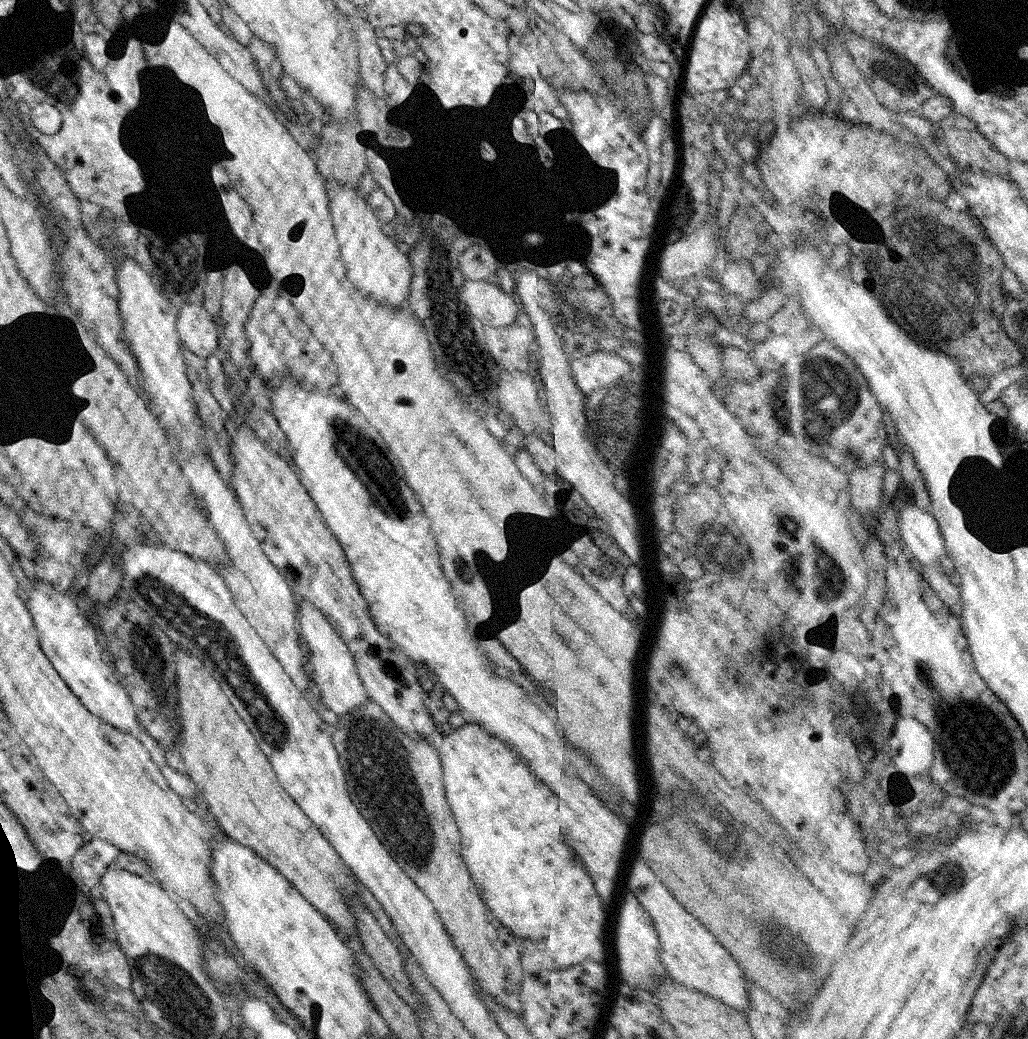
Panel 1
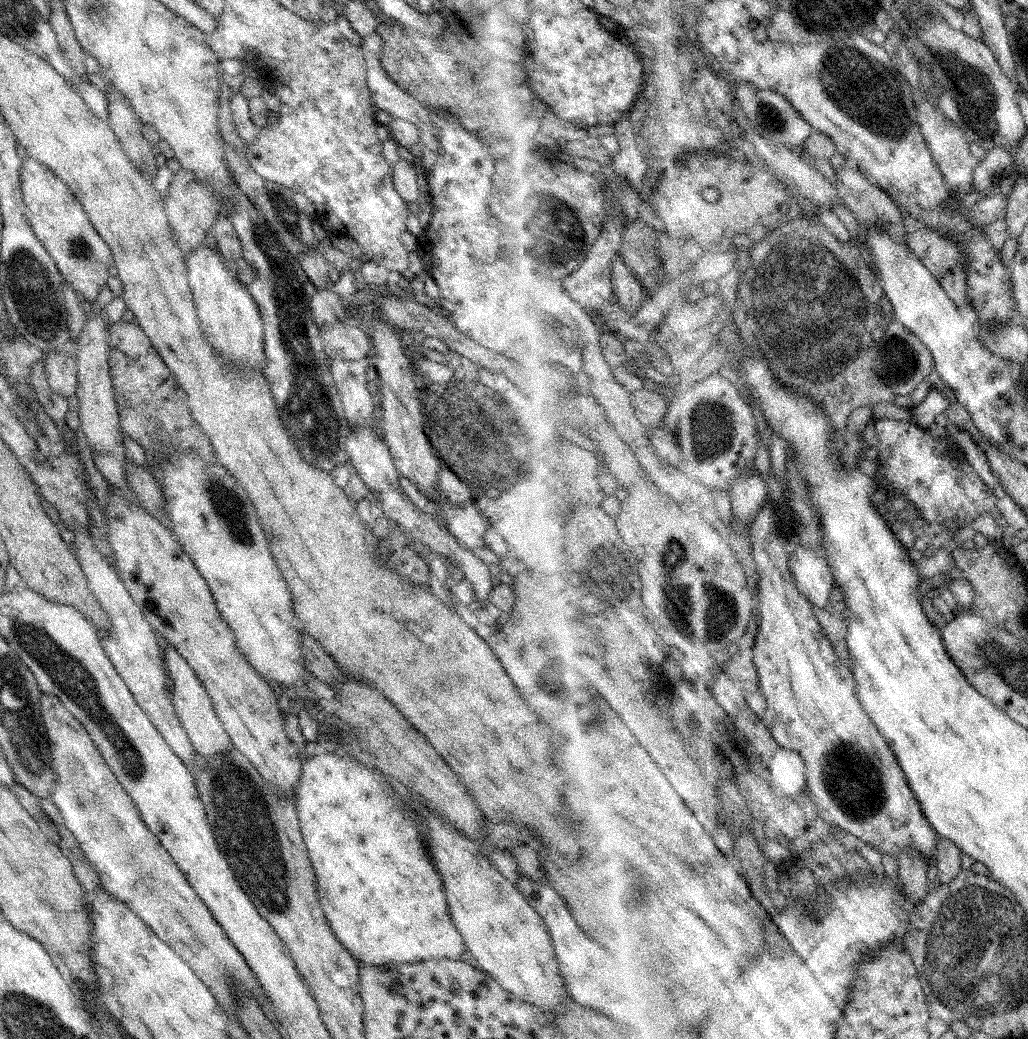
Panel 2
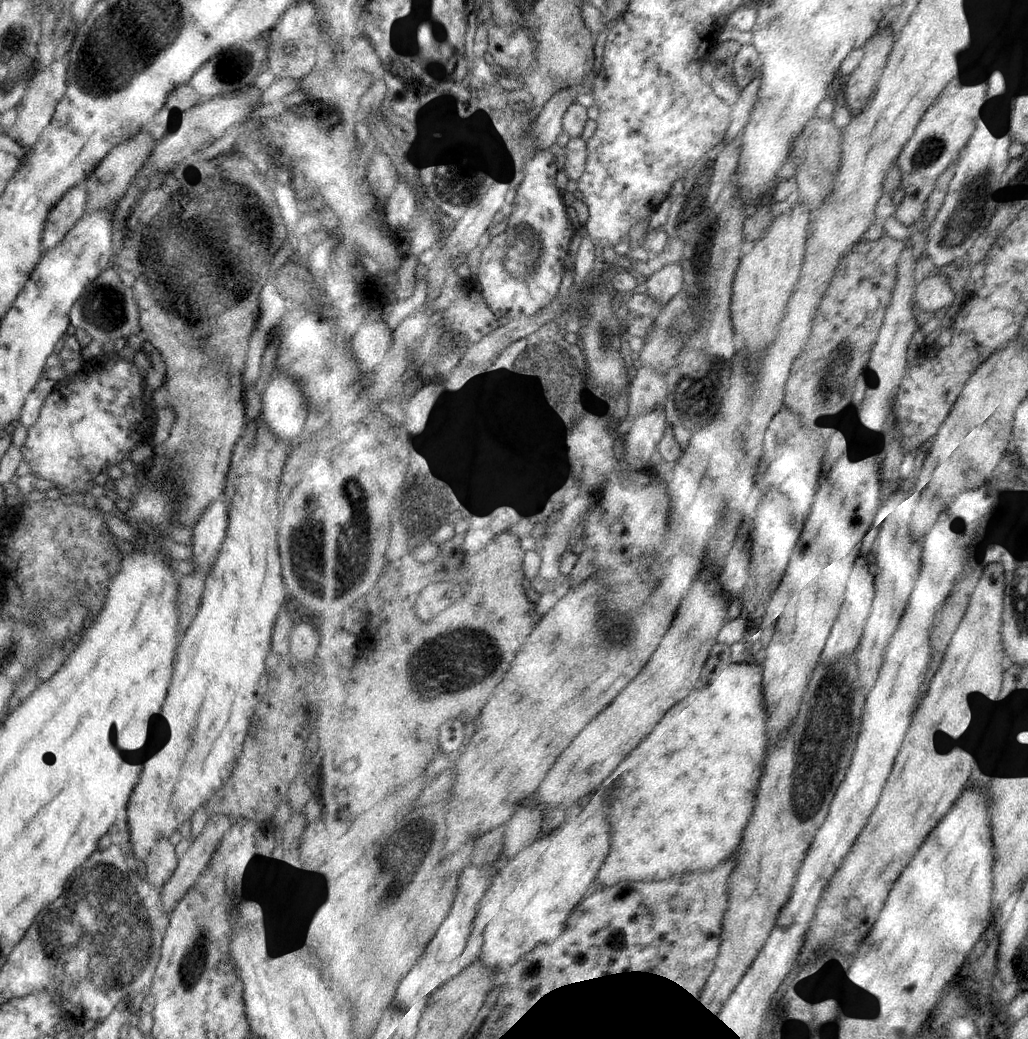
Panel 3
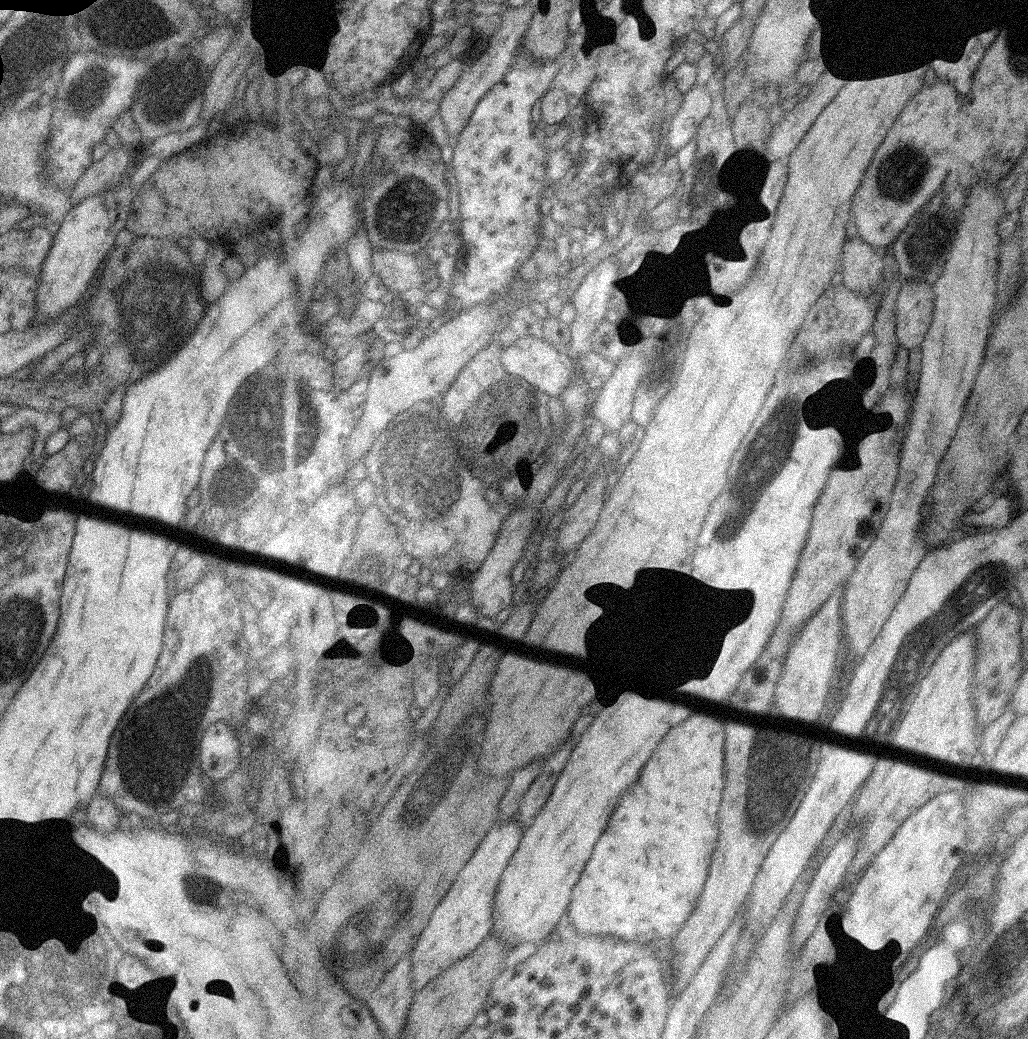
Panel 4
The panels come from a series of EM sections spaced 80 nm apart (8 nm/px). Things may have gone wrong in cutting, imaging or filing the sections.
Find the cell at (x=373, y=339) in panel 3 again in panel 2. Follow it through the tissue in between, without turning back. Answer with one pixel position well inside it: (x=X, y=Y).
(x=649, y=408)

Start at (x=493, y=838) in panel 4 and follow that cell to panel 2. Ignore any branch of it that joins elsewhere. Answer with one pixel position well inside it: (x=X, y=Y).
(x=592, y=982)

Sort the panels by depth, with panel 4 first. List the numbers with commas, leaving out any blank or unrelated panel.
4, 1, 2, 3

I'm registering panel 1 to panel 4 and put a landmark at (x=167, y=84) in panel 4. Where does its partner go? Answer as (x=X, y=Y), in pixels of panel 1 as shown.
(x=897, y=58)

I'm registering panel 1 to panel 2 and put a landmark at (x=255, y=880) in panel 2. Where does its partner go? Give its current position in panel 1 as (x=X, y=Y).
(x=403, y=845)

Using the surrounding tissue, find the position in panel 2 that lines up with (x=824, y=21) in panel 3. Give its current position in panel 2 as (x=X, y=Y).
(x=169, y=91)

